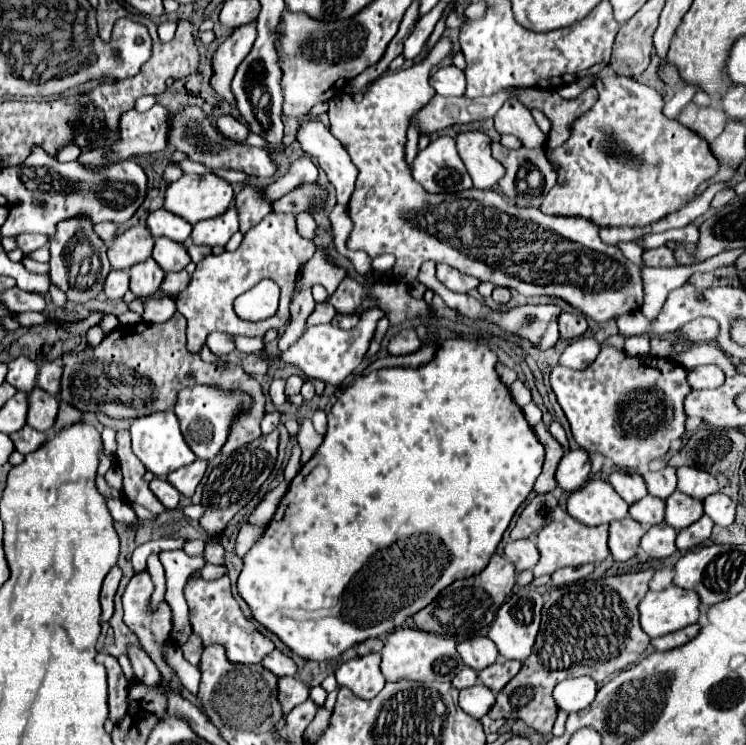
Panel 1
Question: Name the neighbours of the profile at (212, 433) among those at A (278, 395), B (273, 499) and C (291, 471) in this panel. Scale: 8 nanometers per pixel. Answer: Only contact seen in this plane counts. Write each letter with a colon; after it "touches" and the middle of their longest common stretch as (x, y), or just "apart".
A: apart
B: apart
C: apart

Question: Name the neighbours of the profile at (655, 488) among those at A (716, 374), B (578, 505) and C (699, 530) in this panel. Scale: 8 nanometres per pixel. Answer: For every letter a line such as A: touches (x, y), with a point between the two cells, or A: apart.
A: apart
B: apart
C: apart

